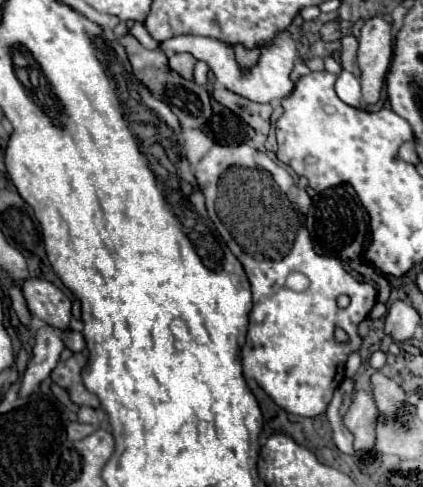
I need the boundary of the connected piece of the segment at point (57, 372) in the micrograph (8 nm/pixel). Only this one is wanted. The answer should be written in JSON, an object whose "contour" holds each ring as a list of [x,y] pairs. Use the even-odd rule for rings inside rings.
{"contour":[[[83,352],[73,354],[69,360],[59,362],[55,366],[55,370],[51,372],[51,378],[55,384],[63,386],[69,392],[69,396],[75,404],[99,408],[99,398],[95,394],[87,392],[83,386],[83,380],[81,380],[81,368],[85,366],[85,362],[87,362],[87,356]]]}

